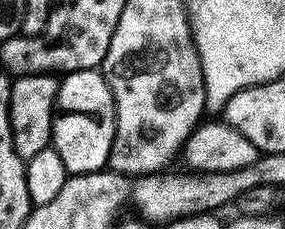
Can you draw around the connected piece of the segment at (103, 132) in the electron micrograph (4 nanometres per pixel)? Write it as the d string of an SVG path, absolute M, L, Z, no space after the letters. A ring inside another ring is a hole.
M100 70L70 71L60 80L57 106L53 113L52 150L63 157L70 176L90 175L109 162L113 138L117 132L117 106L111 89Z

